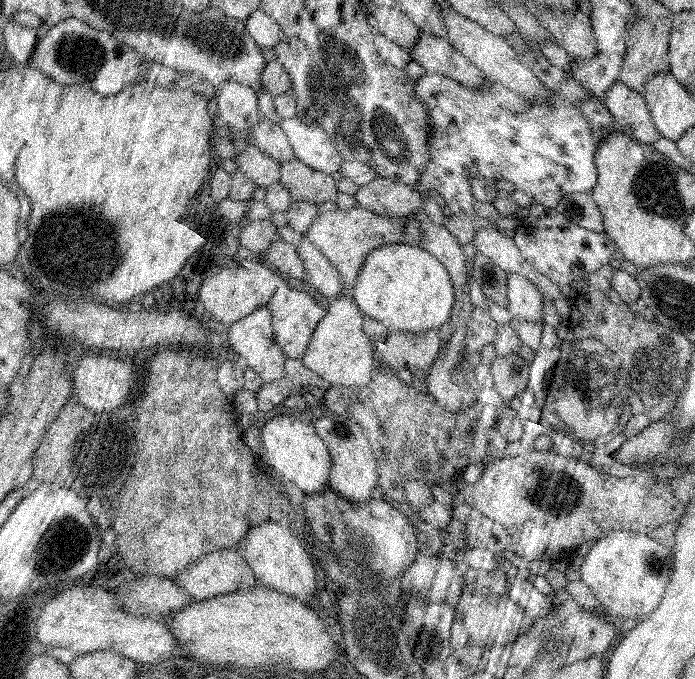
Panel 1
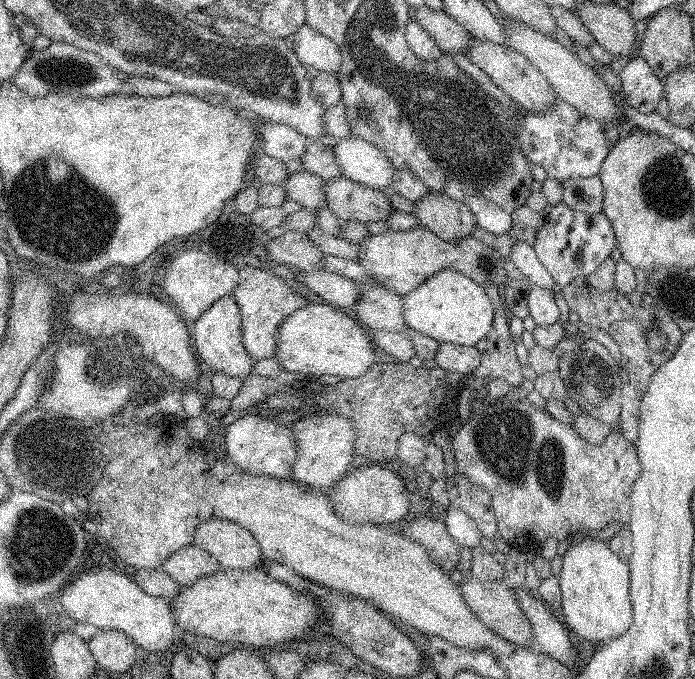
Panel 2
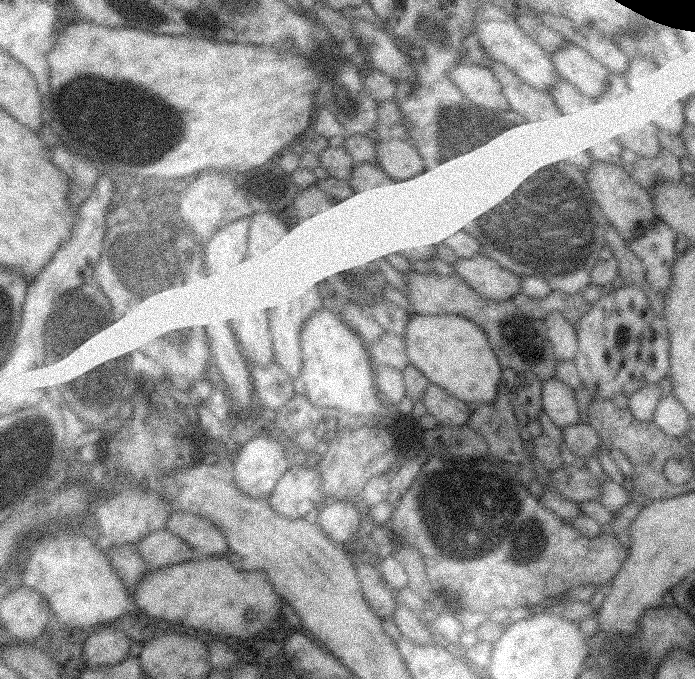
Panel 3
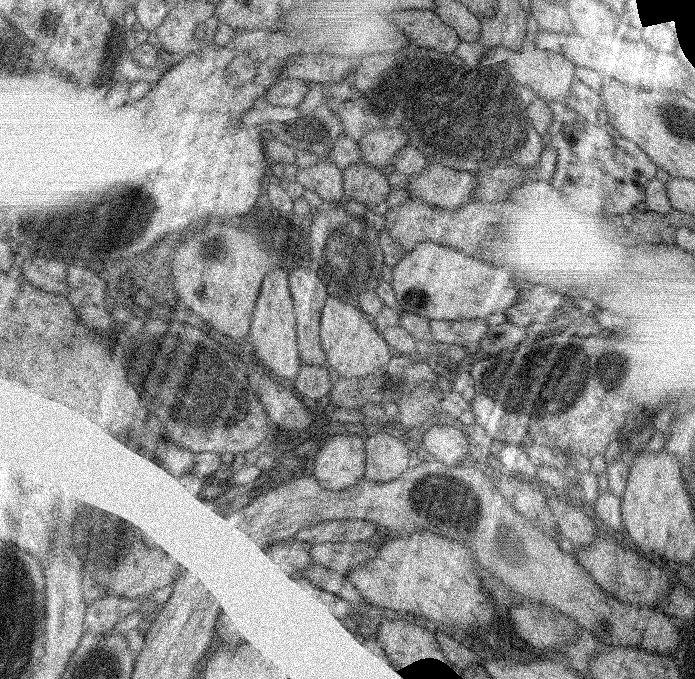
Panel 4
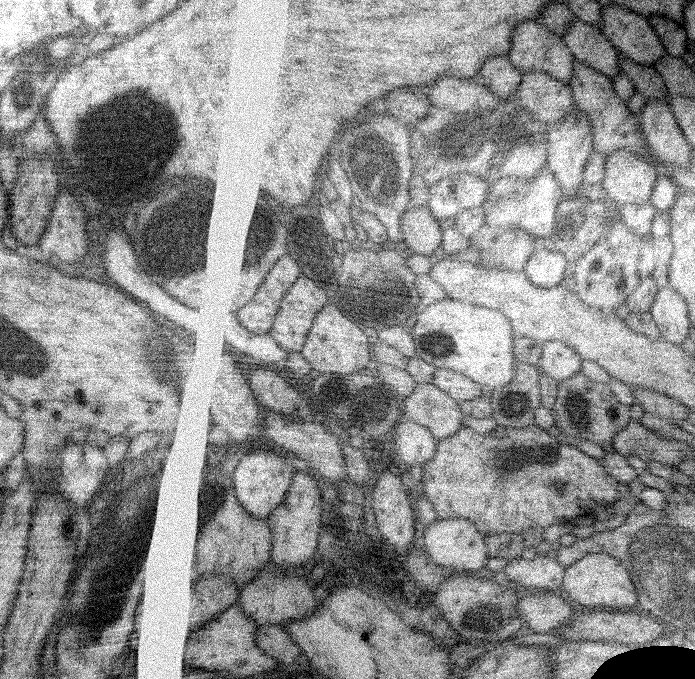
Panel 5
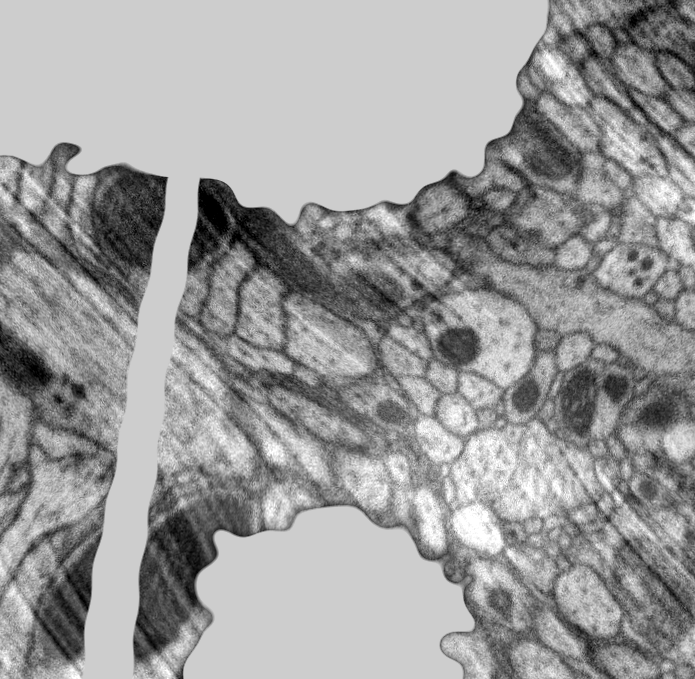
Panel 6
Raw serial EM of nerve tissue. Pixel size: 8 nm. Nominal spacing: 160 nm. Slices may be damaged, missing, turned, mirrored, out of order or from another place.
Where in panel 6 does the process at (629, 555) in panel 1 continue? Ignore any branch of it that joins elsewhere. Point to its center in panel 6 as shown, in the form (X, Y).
(583, 599)

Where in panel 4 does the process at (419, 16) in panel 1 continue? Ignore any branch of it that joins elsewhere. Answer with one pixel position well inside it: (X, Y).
(467, 27)

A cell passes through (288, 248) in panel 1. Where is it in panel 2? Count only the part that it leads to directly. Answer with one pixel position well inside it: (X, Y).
(336, 288)

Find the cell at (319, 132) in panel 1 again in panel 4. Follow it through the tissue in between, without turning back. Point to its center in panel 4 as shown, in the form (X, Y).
(379, 148)

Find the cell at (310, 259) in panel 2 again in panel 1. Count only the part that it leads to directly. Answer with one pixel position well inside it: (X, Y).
(261, 235)

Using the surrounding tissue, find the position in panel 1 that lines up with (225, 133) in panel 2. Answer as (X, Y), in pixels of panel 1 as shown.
(199, 107)

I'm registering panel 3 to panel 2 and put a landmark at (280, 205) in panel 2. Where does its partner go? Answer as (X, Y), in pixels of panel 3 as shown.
(303, 166)

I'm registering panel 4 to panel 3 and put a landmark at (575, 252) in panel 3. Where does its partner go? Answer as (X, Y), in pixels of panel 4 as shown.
(498, 122)

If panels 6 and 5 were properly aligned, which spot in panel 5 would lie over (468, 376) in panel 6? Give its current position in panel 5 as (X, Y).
(453, 376)

